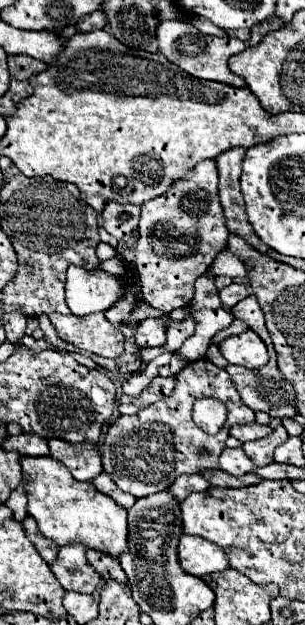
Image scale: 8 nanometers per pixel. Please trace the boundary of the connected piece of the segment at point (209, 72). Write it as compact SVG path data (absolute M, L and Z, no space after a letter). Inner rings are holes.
M172 19L172 21L162 21L156 27L156 41L158 41L158 51L174 65L184 69L188 75L198 77L198 79L208 79L208 81L220 81L228 83L234 87L244 87L246 81L232 73L228 67L228 59L240 51L246 49L246 43L234 39L234 37L212 37L200 33L192 23Z

